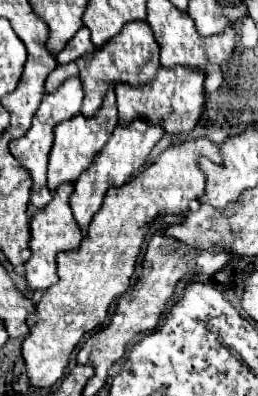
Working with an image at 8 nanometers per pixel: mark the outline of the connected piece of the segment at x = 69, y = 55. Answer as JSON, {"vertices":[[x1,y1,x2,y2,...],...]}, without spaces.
{"vertices":[[81,28,71,40,69,44,61,50,61,56,57,56,57,62,59,64,69,64,69,62,75,62,77,58,85,56,85,54,93,54,95,48,91,44,91,38,89,38,89,30,87,28]]}

